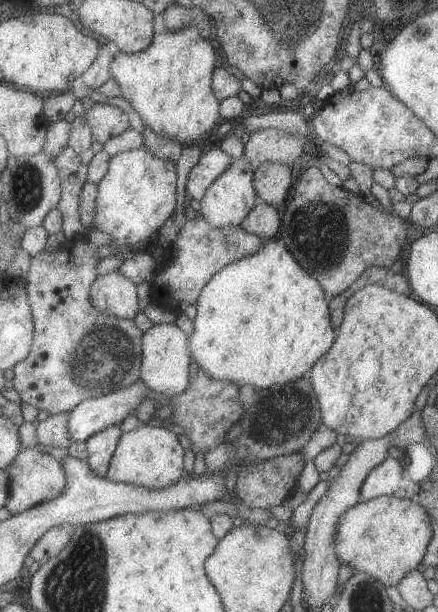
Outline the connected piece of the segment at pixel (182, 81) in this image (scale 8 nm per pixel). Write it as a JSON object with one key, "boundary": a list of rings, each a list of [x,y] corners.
{"boundary":[[[190,27],[179,31],[167,30],[157,34],[153,45],[148,50],[127,53],[123,50],[115,52],[116,60],[112,65],[114,78],[123,88],[124,97],[132,107],[140,114],[145,125],[168,141],[179,141],[183,146],[197,146],[212,138],[211,133],[215,125],[221,121],[219,115],[219,101],[212,90],[212,79],[217,63],[215,49],[205,41],[197,28]]]}

